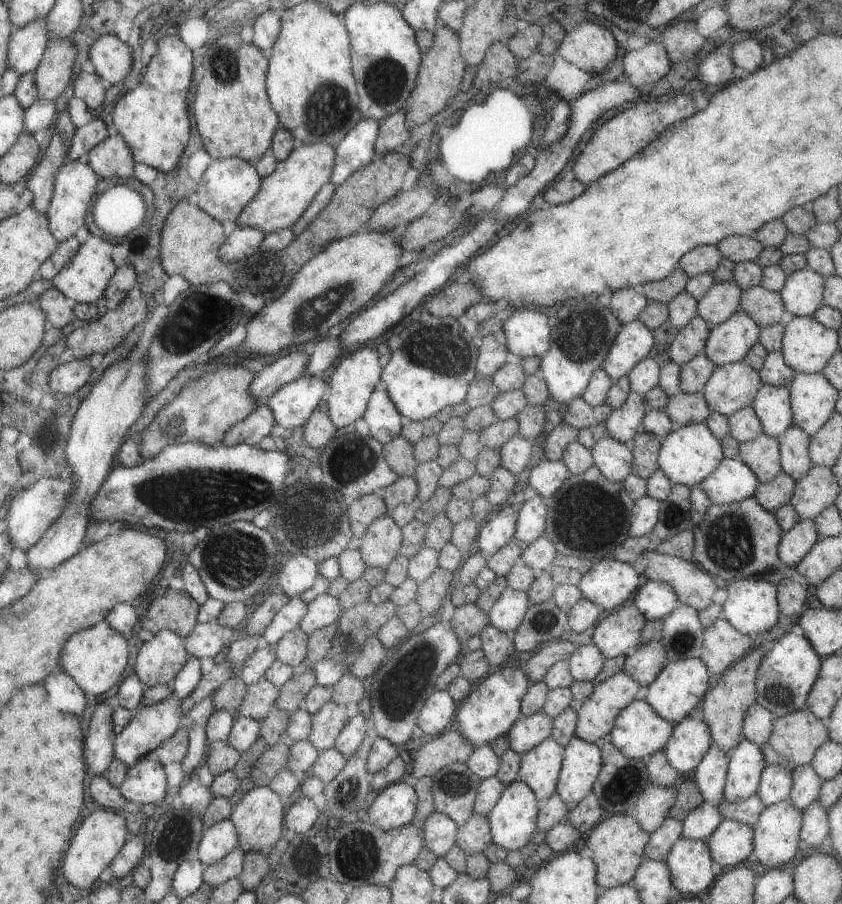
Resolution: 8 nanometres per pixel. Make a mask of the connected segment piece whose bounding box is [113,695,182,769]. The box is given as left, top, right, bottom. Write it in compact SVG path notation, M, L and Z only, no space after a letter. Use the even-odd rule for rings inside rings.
M171 695L150 707L136 709L125 728L114 736L114 758L121 761L121 764L124 764L128 769L141 757L150 756L154 748L157 748L164 740L167 740L181 726L182 718L178 711L179 703L180 700Z

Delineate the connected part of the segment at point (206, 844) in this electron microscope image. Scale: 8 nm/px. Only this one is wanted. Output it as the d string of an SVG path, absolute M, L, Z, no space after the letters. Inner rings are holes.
M227 818L212 824L201 836L196 848L197 859L204 866L221 860L238 846L233 823Z

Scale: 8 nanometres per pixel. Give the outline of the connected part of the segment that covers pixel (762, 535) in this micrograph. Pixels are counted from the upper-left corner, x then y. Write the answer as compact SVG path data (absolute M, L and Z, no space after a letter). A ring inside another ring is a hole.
M753 497L726 505L710 503L699 524L691 530L694 540L691 562L727 582L757 578L779 566L776 550L782 537L781 529L774 514L761 508Z

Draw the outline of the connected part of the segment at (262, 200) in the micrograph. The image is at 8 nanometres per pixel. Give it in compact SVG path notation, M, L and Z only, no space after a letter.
M300 143L285 160L278 161L269 176L261 179L259 190L239 212L234 223L259 229L265 235L290 227L319 188L329 182L333 159L334 147L327 143Z

